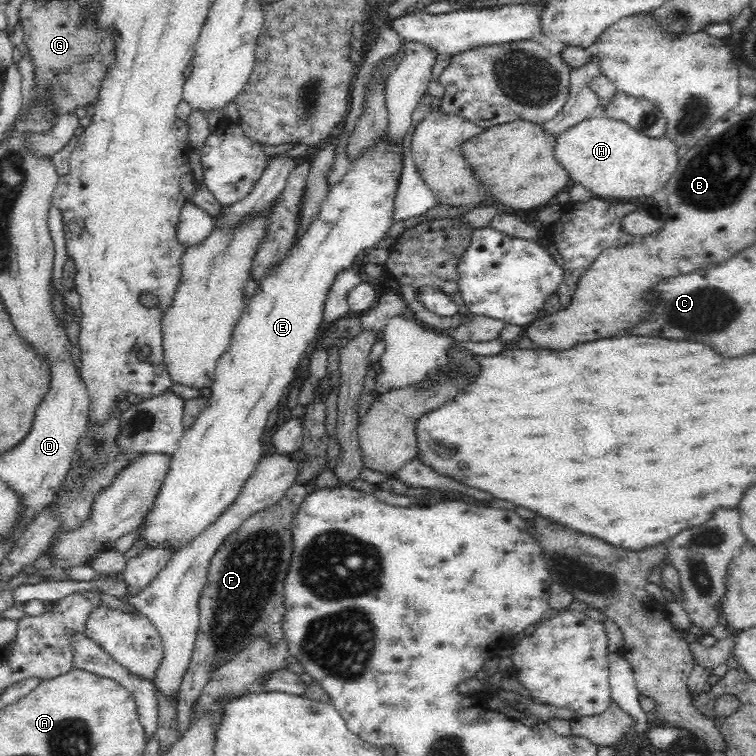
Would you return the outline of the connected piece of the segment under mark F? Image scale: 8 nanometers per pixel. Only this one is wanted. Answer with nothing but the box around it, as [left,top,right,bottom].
[177,485,309,735]

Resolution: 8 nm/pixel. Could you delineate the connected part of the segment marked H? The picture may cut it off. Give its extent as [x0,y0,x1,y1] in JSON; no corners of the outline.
[554,116,679,200]

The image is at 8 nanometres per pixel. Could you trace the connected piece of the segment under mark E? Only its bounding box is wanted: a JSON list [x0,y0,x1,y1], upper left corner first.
[137,144,401,553]

